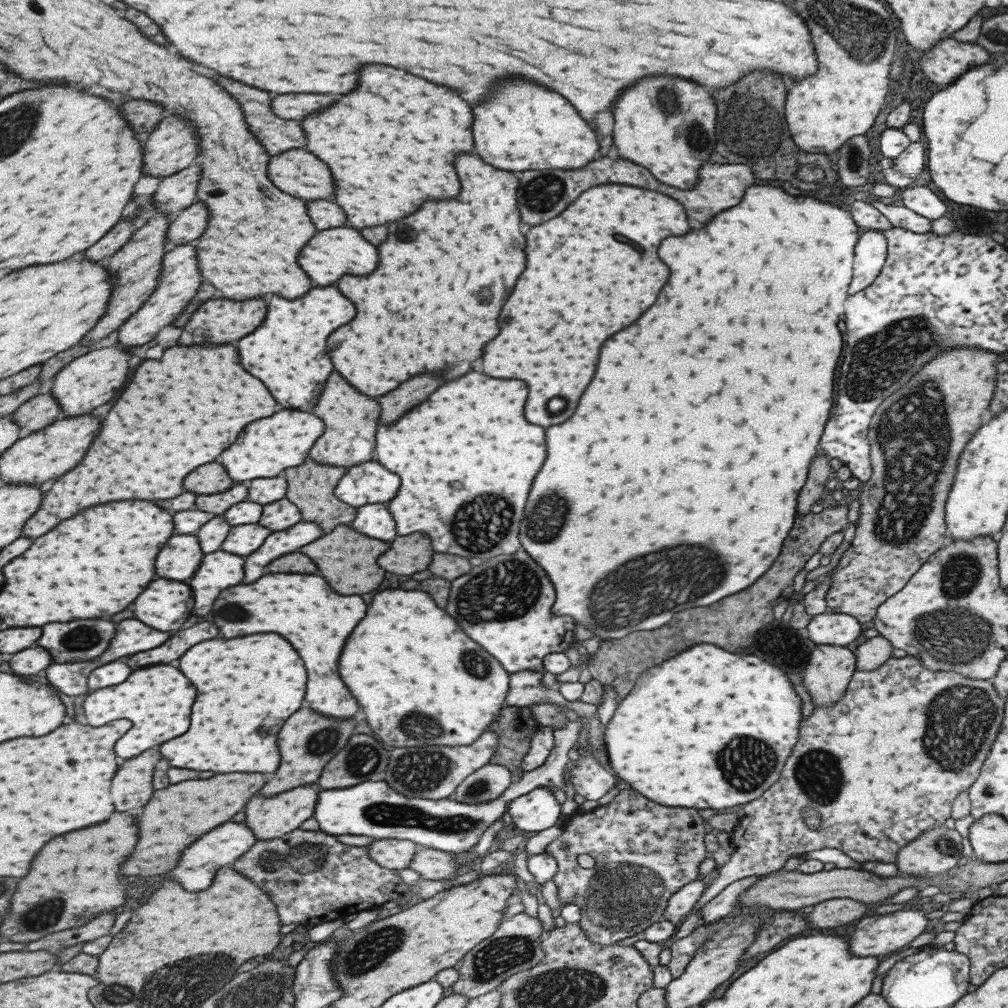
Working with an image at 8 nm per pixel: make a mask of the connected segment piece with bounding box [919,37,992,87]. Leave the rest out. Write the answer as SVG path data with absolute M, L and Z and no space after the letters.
M953 37L938 40L919 59L919 70L941 87L953 82L962 72L992 59L991 53L975 42L958 42Z

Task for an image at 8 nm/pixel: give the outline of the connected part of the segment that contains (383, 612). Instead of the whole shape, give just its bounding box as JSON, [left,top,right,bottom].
[337,590,509,748]

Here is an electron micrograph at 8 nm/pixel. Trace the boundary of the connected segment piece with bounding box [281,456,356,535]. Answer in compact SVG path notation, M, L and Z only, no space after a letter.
M308 456L303 459L303 464L298 464L296 467L287 468L285 472L281 472L281 476L285 476L286 480L284 497L299 509L301 521L314 522L321 528L323 535L331 532L337 525L349 526L355 516L356 509L342 503L333 492L334 486L344 472L345 468L343 467L313 462L313 459Z

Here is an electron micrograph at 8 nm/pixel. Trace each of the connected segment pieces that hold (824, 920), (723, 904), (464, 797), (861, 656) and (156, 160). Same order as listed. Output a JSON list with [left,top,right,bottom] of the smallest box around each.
[[805,899,866,928],[699,876,762,925],[450,763,513,804],[853,636,891,672],[141,114,198,179]]

